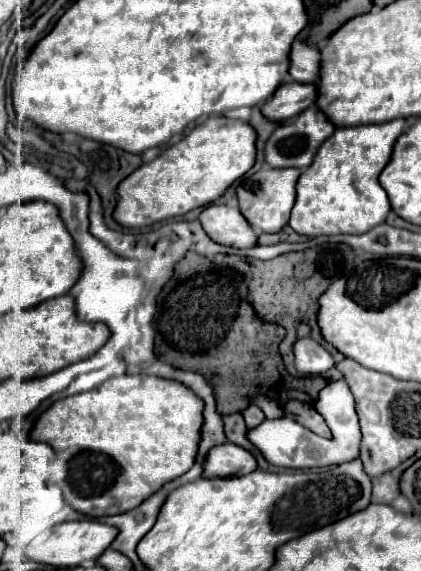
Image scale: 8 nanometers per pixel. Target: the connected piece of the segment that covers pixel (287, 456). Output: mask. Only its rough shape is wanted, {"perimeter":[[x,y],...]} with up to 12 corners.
{"perimeter":[[344,380],[320,390],[332,440],[296,420],[246,432],[266,462],[316,468],[358,458],[360,426]]}

